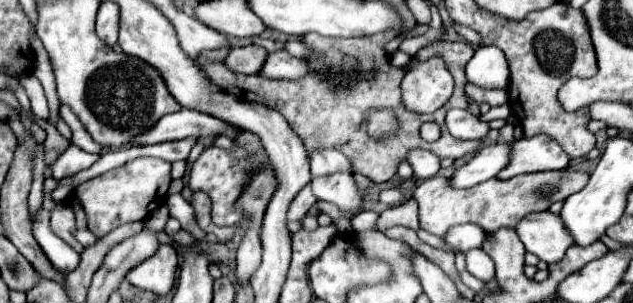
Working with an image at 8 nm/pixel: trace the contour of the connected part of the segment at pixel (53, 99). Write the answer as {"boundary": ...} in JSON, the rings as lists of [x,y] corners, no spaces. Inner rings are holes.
{"boundary":[[[35,38],[35,54],[37,54],[37,60],[39,60],[39,66],[35,70],[35,76],[39,78],[39,82],[43,84],[45,88],[45,94],[47,94],[47,100],[49,100],[49,122],[55,126],[57,122],[57,112],[59,112],[59,98],[57,98],[57,92],[55,92],[55,76],[53,76],[53,70],[51,70],[51,64],[49,64],[49,56],[41,44],[39,38]]]}

